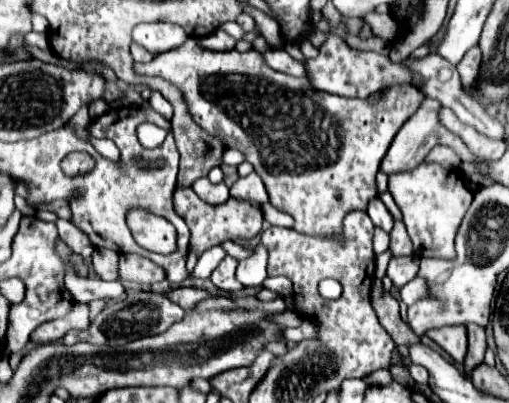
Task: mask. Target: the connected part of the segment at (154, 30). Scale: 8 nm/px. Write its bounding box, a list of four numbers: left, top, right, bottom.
[134,23,188,53]

